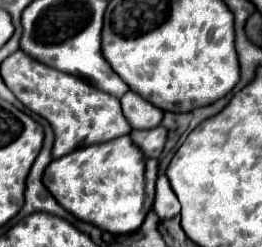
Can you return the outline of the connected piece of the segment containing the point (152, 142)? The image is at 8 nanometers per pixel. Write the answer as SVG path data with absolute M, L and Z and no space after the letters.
M161 125L147 129L147 131L131 131L131 139L147 157L159 159L159 155L163 153L163 147L165 147L167 131Z

